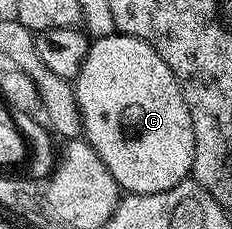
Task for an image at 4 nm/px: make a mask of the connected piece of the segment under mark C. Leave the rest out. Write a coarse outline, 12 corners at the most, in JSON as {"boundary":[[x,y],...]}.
{"boundary":[[92,39],[83,138],[121,192],[191,176],[190,109],[149,43]]}

